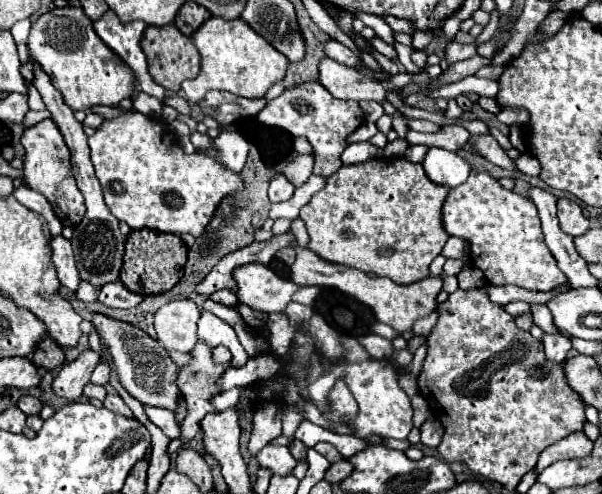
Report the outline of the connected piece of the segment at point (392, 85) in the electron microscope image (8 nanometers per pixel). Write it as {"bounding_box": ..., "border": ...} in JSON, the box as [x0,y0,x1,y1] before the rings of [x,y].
{"bounding_box":[320,57,412,101],"border":[[[324,57],[320,61],[320,83],[336,99],[354,99],[354,101],[386,101],[390,91],[396,91],[412,83],[409,73],[398,73],[389,81],[374,81],[364,73],[336,63],[334,59]]]}

